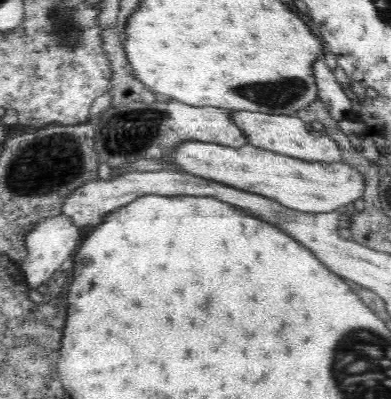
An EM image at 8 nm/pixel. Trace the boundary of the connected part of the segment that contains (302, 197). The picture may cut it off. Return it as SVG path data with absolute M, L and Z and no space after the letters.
M190 141L182 143L180 147L176 147L176 151L170 152L169 156L166 156L165 159L159 160L172 163L176 171L183 171L196 177L210 179L210 181L226 183L226 185L236 187L242 191L263 195L264 197L279 201L283 206L289 207L290 209L303 211L308 214L335 211L338 207L342 207L342 205L354 203L354 201L362 197L364 193L365 175L345 161L342 161L342 163L314 163L313 161L296 159L289 155L265 151L261 148L253 147L250 144L239 149L233 149L232 147L222 146L216 143Z

